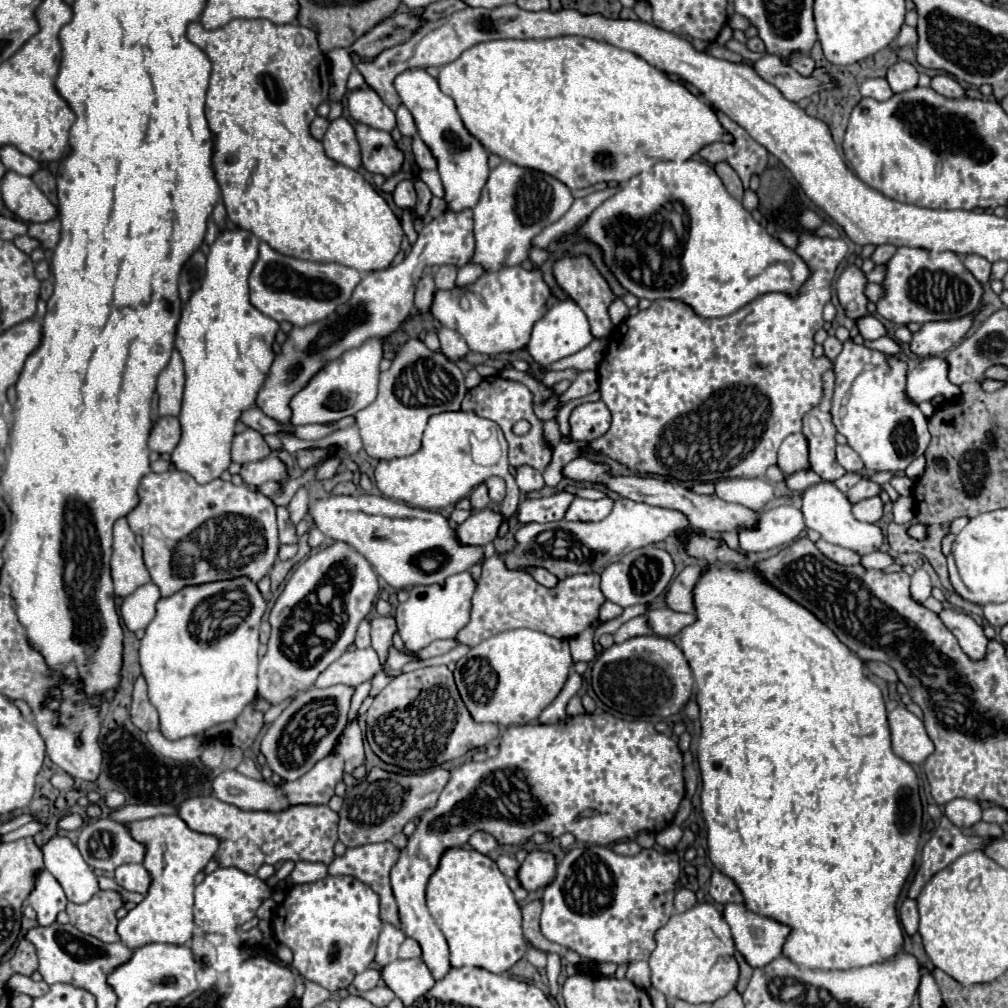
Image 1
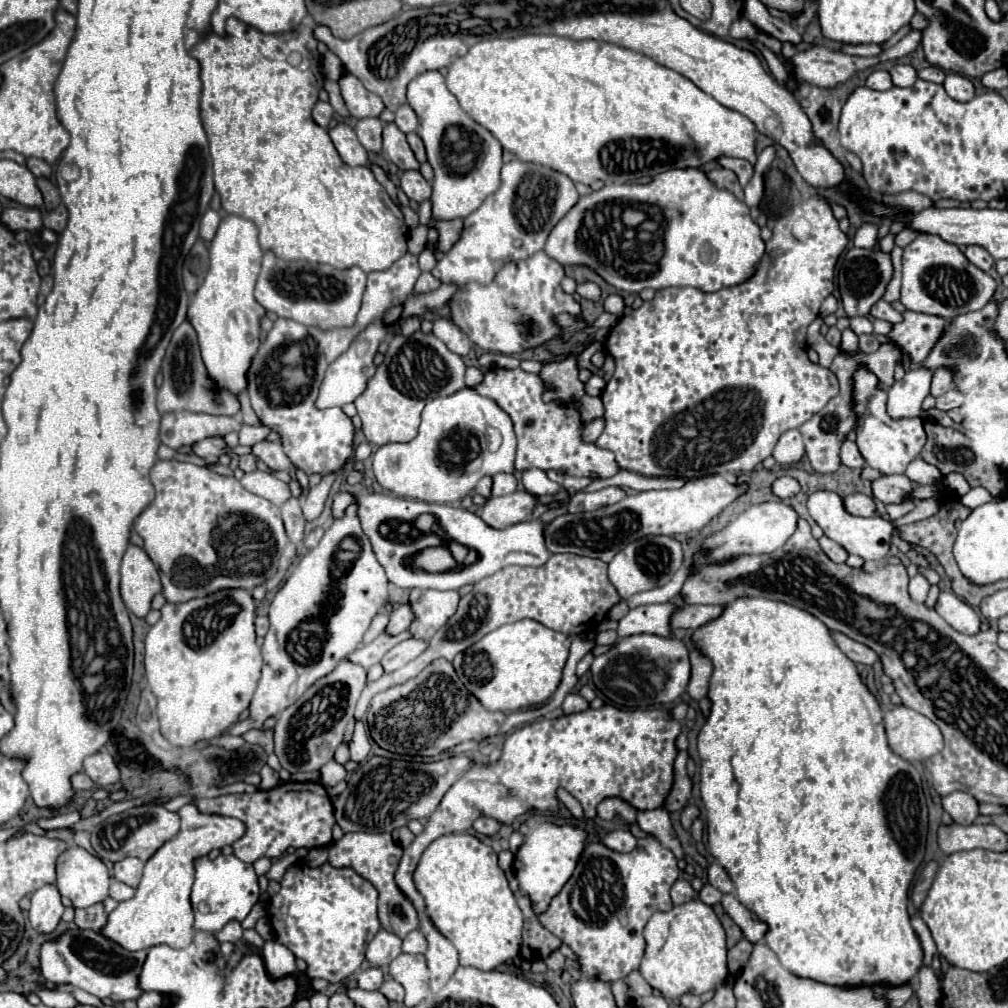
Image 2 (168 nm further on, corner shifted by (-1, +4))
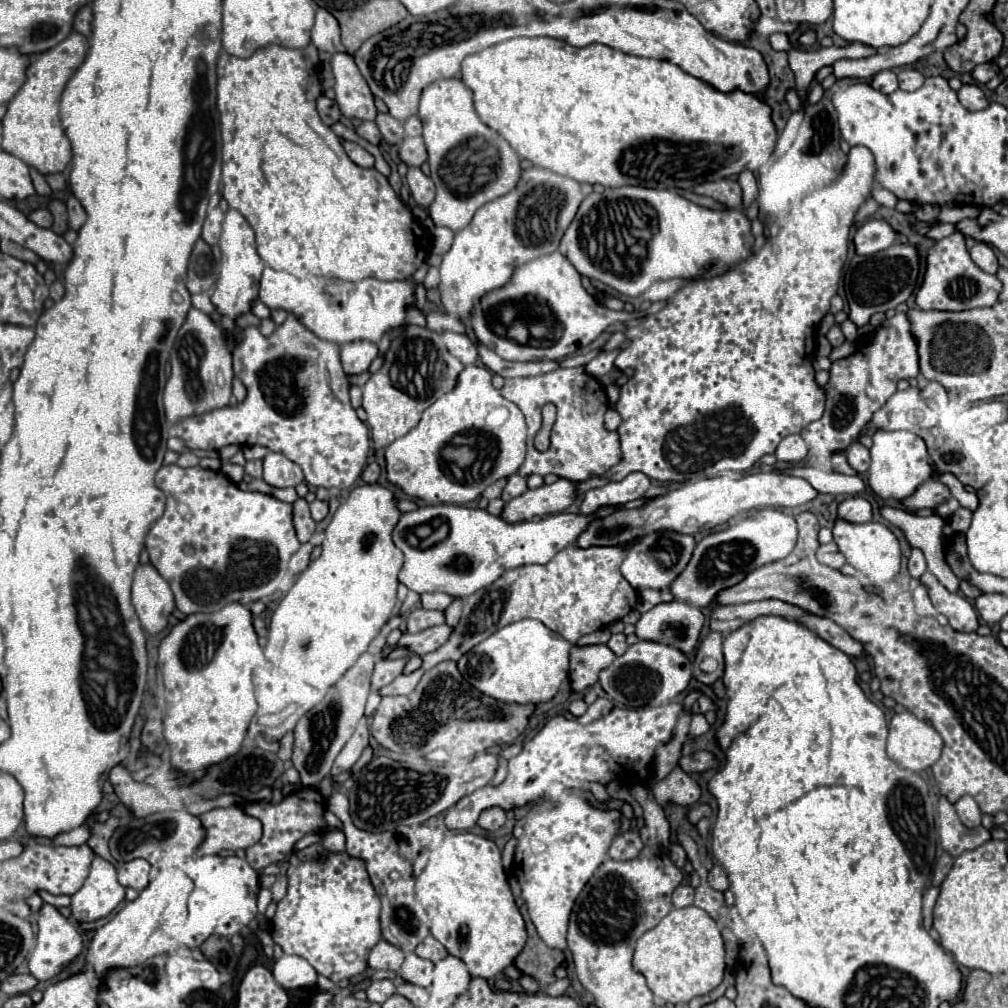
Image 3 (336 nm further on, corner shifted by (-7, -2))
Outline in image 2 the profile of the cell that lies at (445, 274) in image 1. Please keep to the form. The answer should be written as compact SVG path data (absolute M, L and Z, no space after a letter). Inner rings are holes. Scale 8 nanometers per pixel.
M423 272L423 274L419 276L419 280L415 282L413 292L415 292L415 294L427 294L427 292L437 290L439 286L441 286L441 282L439 282L431 272Z

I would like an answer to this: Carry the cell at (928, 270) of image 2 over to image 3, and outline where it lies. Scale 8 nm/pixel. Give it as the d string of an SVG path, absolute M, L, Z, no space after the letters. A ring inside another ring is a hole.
M955 232L931 246L927 252L927 268L923 276L923 284L915 296L915 304L921 310L947 310L947 312L963 312L973 308L993 306L999 298L1003 284L997 276L979 270L979 266L971 260L963 234Z

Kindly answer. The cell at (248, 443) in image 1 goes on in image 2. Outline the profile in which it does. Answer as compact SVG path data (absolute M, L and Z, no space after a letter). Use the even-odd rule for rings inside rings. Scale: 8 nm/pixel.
M267 440L257 442L253 446L253 454L261 458L271 470L291 470L293 468L291 460L285 456L279 442L267 442Z

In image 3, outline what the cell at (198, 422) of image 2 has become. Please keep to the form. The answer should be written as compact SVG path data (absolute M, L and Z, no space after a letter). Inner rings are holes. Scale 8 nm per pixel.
M287 318L275 332L265 338L255 326L245 328L243 340L233 348L235 376L245 384L247 398L223 410L211 410L195 418L183 418L173 426L173 434L185 442L189 450L221 450L229 444L253 446L261 444L273 452L285 454L301 466L305 482L323 488L349 488L361 476L369 456L369 430L357 418L349 402L349 382L341 368L341 346L319 340L297 318Z

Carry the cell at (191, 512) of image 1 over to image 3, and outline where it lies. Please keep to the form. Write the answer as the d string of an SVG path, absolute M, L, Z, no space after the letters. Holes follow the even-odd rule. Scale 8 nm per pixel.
M163 466L155 476L155 484L167 496L167 506L163 516L149 528L145 548L151 564L169 582L179 612L215 612L227 602L251 606L255 600L271 596L279 588L287 574L289 558L301 546L291 522L291 504L279 502L267 494L239 490L223 472L205 470L201 466Z

